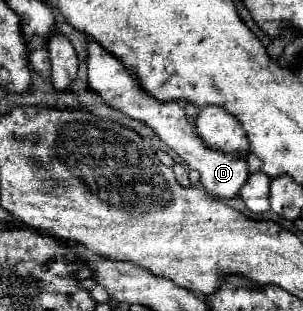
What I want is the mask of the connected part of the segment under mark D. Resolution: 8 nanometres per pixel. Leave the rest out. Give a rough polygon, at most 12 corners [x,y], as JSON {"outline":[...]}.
{"outline":[[94,41],[88,83],[106,105],[146,123],[210,195],[238,195],[242,153],[204,145],[180,101],[144,93]]}

